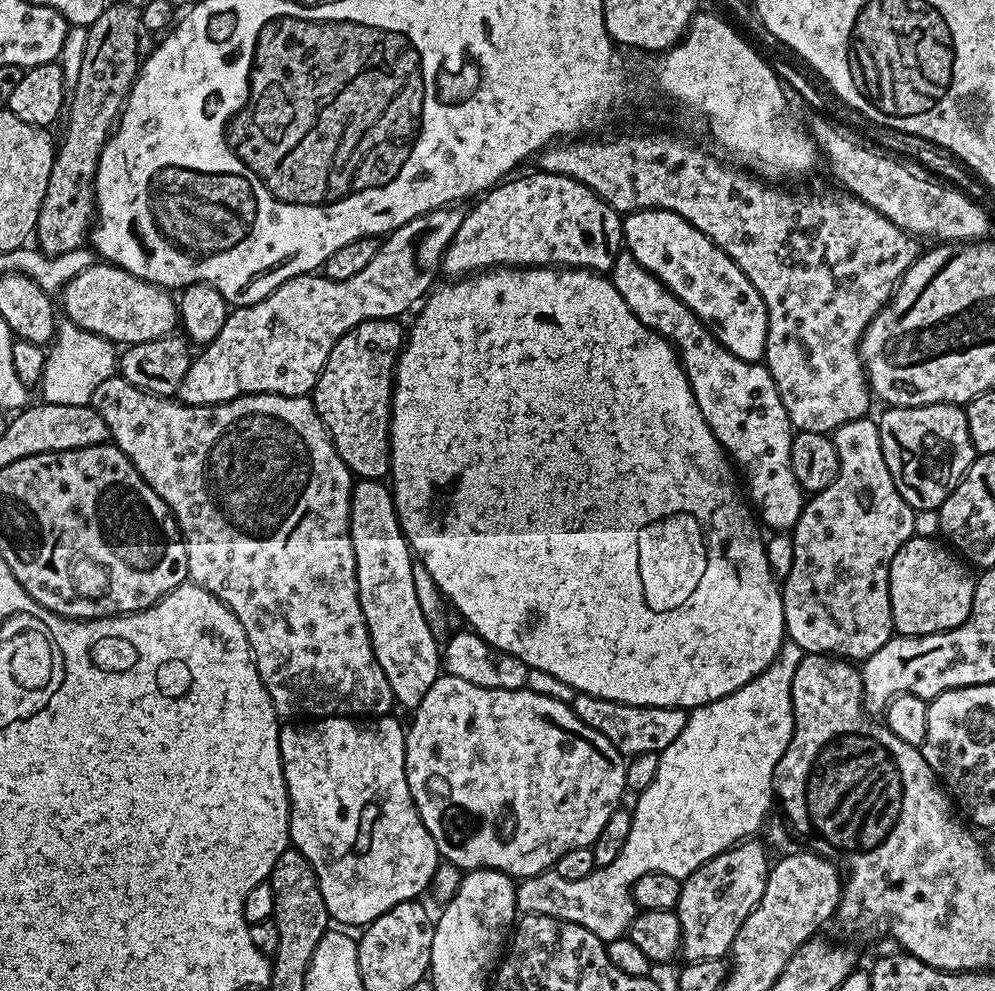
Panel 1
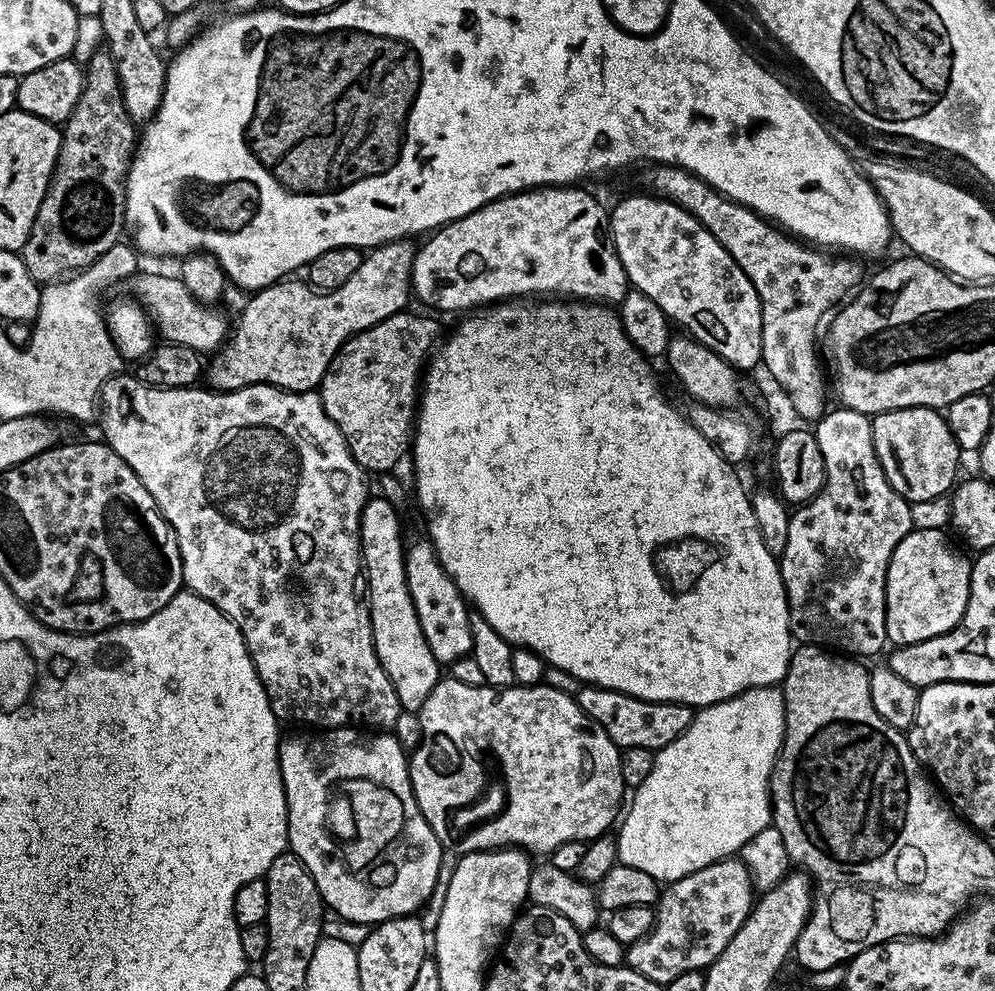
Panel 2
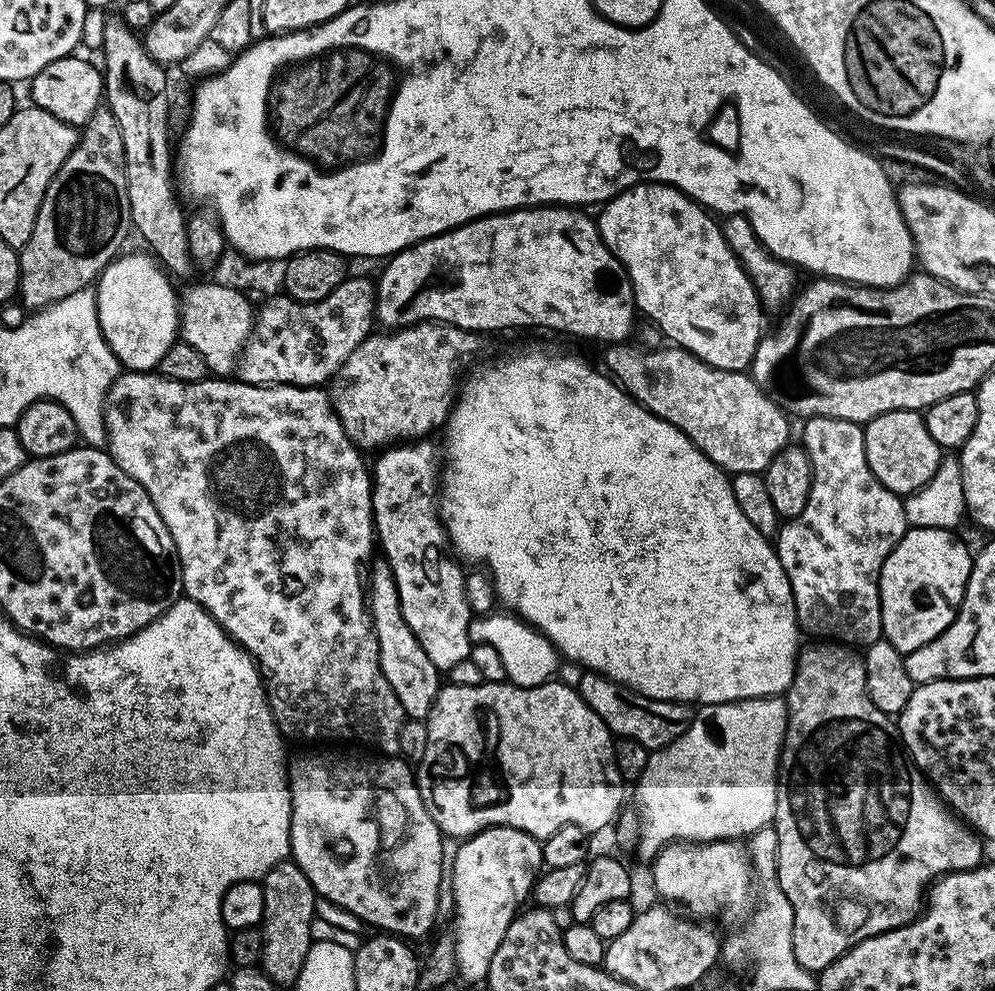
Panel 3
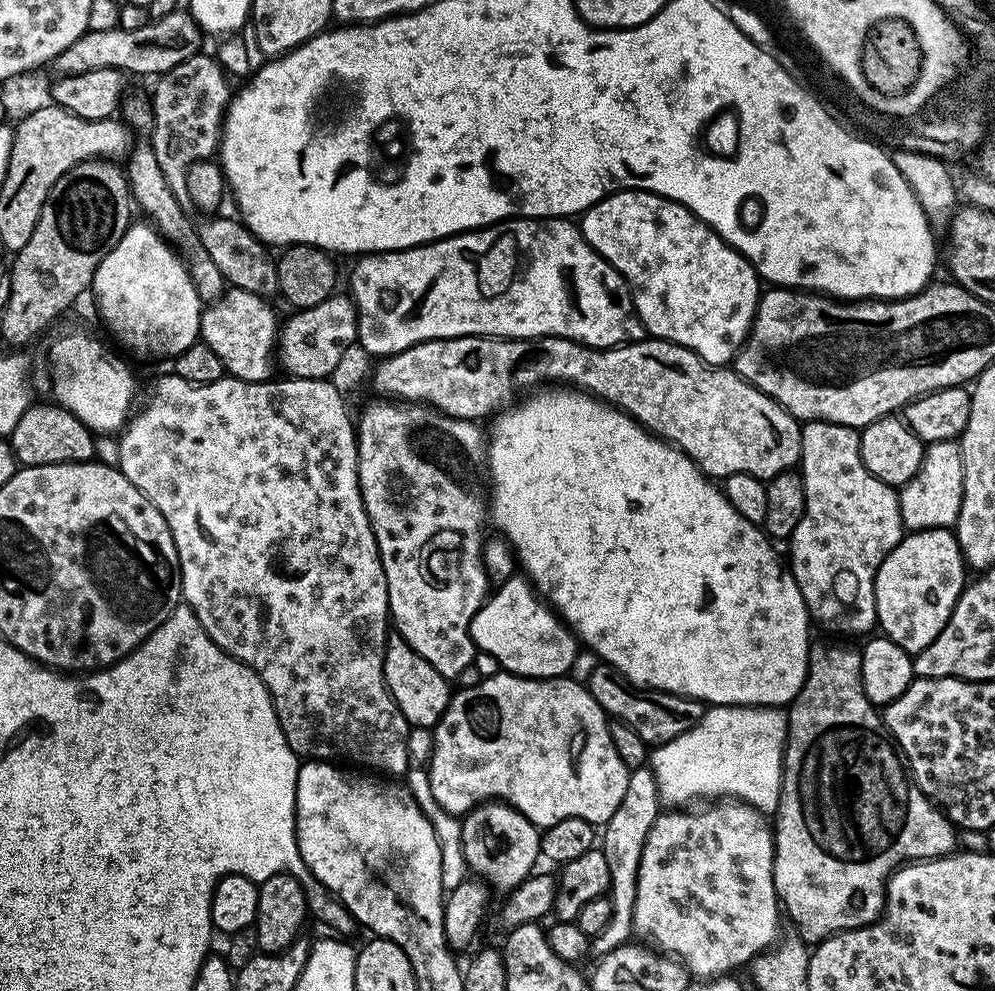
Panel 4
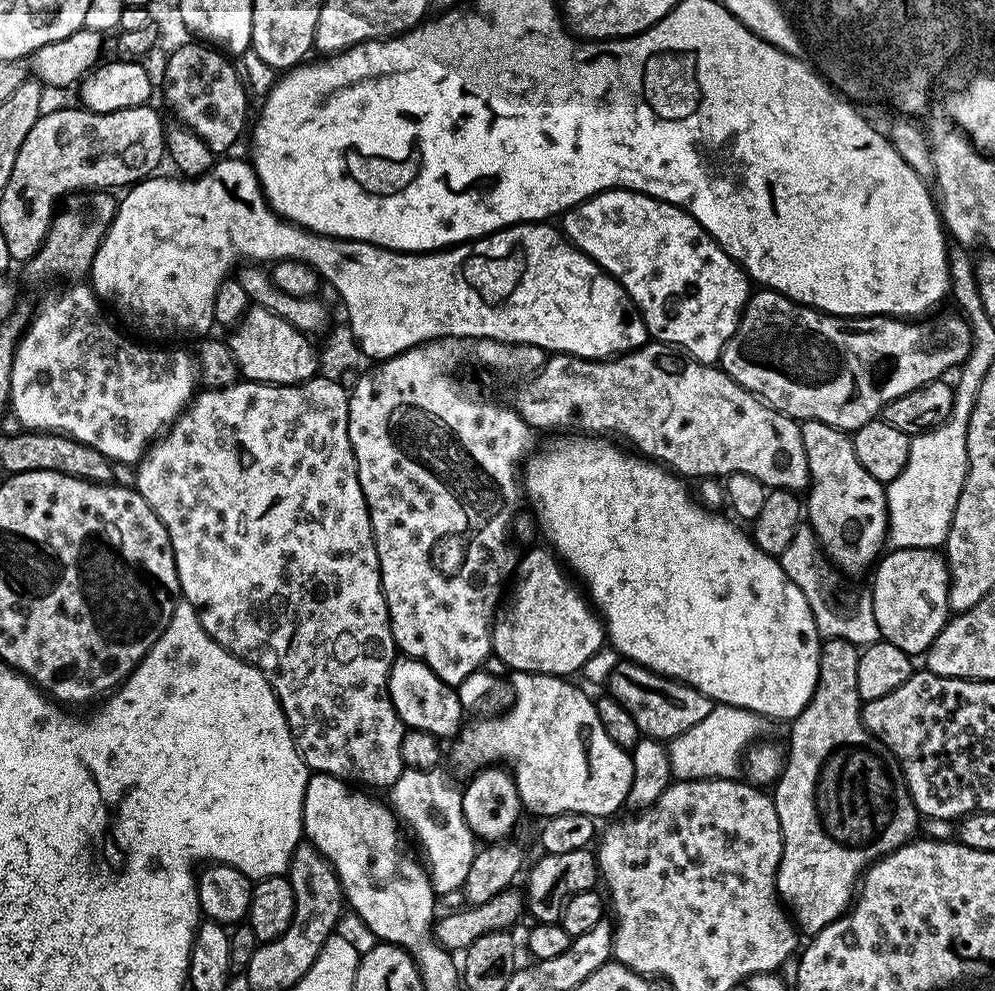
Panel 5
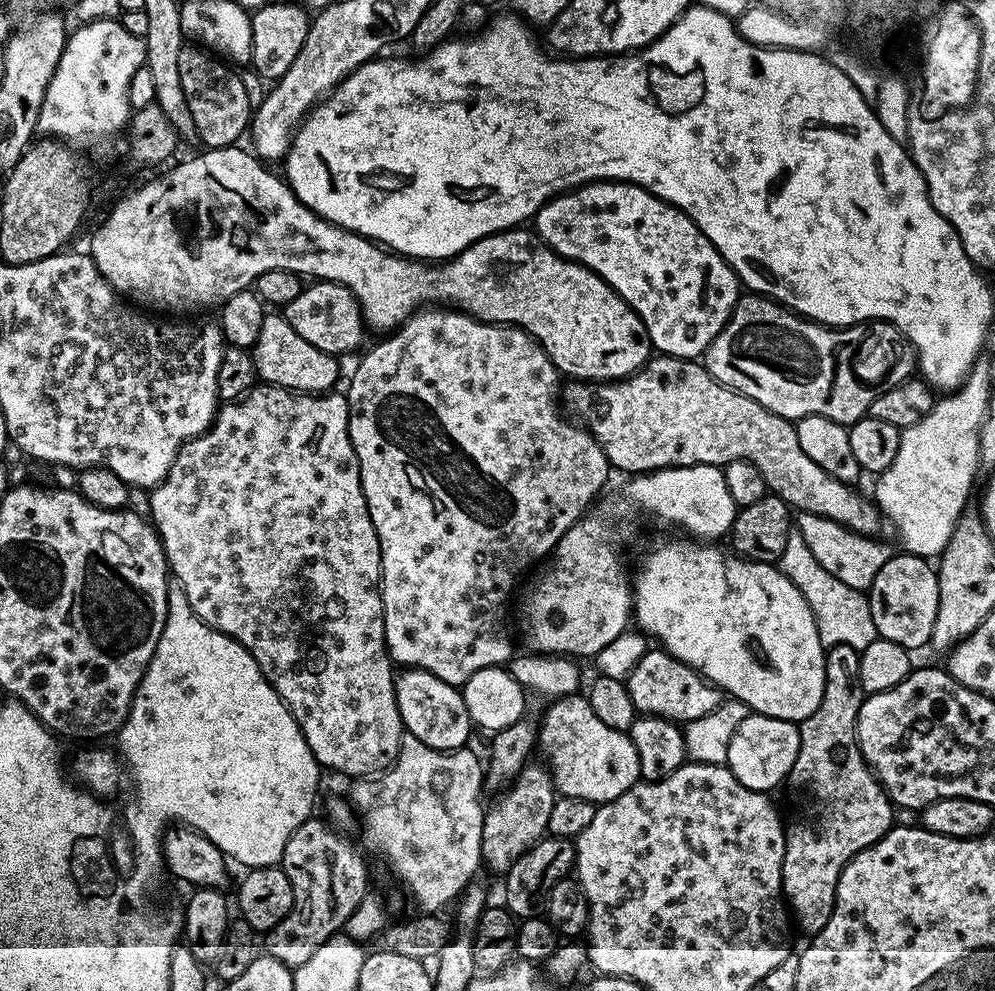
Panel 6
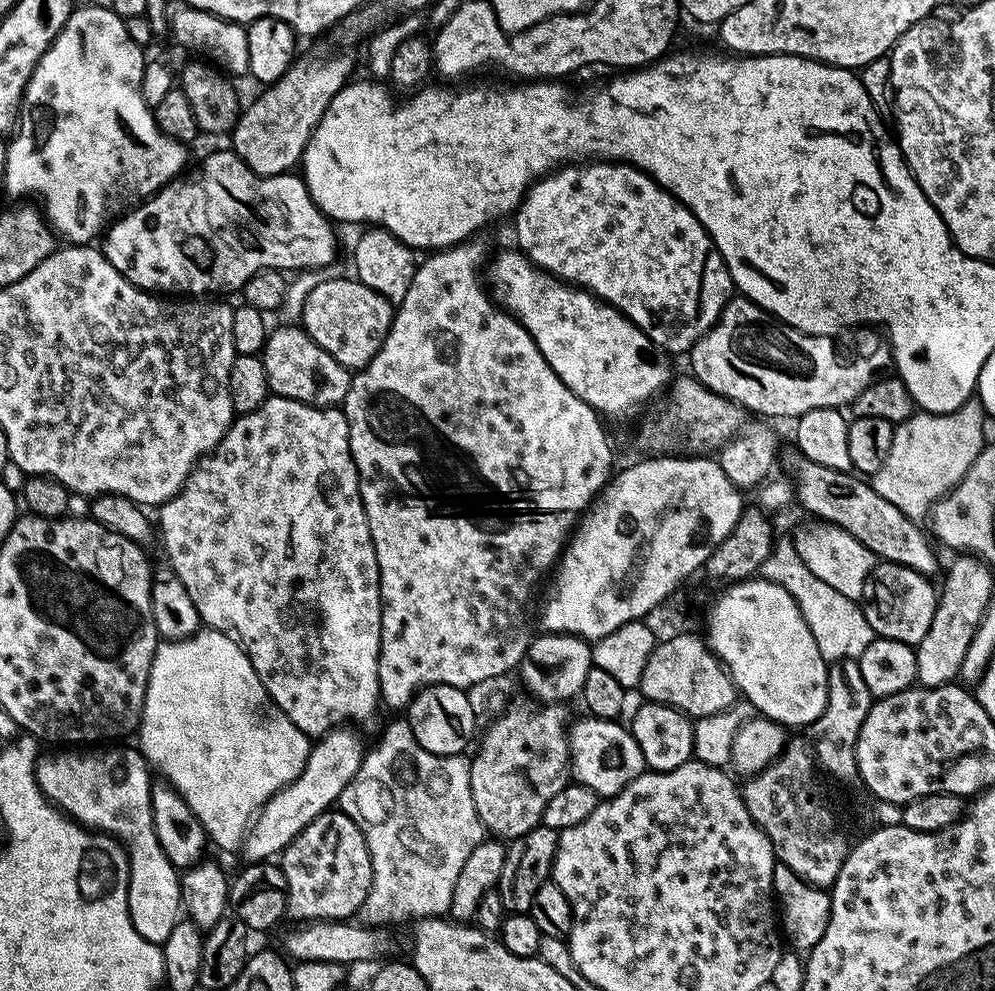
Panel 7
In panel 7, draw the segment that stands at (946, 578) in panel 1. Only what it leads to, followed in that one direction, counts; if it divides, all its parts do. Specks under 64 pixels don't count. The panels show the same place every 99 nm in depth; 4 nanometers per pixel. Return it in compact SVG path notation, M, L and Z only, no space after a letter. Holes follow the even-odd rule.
M877 563L868 575L868 581L864 583L862 601L866 620L875 635L885 640L900 640L913 646L920 644L922 638L926 638L926 630L930 630L938 599L937 589L932 589L932 583L929 577L901 564Z

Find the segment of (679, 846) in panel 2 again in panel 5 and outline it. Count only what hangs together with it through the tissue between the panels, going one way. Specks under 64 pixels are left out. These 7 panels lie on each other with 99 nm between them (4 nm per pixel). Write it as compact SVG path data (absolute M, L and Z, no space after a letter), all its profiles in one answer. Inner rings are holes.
M716 704L686 734L678 734L667 745L672 775L676 780L730 780L741 771L750 744L761 734L765 717L738 706Z

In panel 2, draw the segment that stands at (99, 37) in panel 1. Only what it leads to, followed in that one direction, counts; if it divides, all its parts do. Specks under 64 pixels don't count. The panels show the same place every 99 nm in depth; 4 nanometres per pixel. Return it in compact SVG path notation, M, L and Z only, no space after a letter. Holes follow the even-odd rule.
M106 50L96 51L84 68L84 85L78 106L74 106L70 118L62 125L60 153L52 181L42 198L42 206L38 206L34 230L30 230L30 238L22 253L26 270L30 270L37 284L47 286L82 268L89 268L95 260L102 258L102 254L106 254L106 250L110 250L110 246L121 243L126 232L124 179L128 176L128 166L132 163L137 144L138 128L126 110L114 58Z

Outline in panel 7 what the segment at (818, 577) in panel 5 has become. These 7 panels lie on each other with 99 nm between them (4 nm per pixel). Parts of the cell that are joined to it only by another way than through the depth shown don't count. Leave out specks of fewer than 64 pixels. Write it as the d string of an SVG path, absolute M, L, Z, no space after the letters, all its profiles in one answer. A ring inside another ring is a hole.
M788 535L777 537L773 550L759 570L759 577L782 586L794 598L810 626L818 648L825 660L859 659L866 646L876 638L873 628L866 620L863 607L838 590L832 589L822 578L817 578L802 560L797 552L795 541Z

